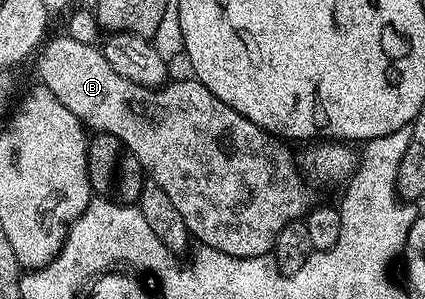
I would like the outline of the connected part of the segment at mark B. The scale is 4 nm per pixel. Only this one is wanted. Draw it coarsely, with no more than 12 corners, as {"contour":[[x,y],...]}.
{"contour":[[49,37],[39,81],[113,134],[207,249],[273,253],[314,205],[285,143],[200,82]]}

